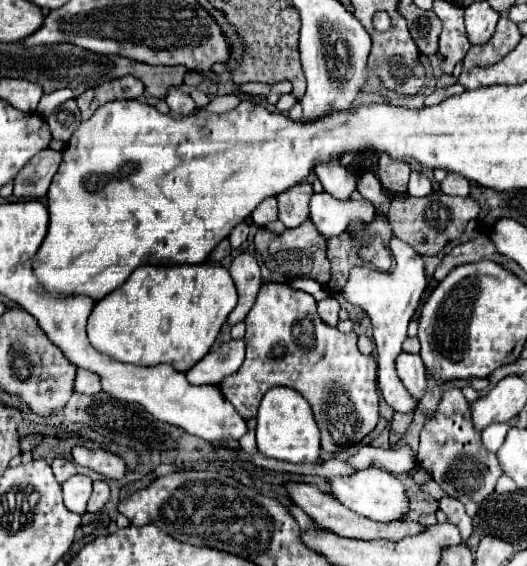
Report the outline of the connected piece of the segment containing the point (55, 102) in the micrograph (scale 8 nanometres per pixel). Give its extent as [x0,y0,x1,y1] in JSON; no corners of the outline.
[36,88,72,116]

